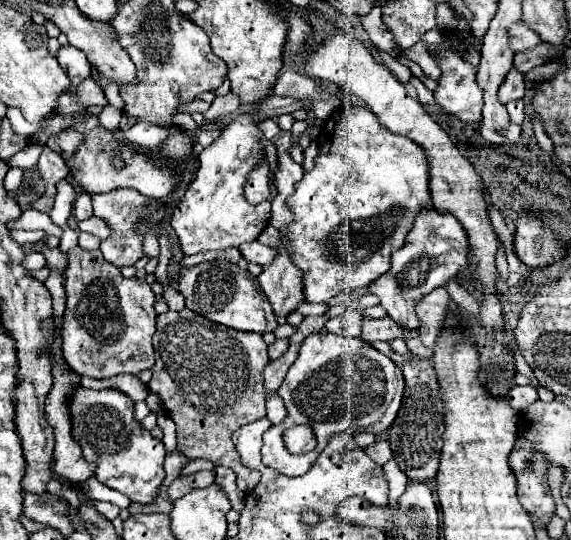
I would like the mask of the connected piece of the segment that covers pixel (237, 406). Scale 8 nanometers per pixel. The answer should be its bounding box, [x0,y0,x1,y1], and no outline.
[148,309,268,491]

